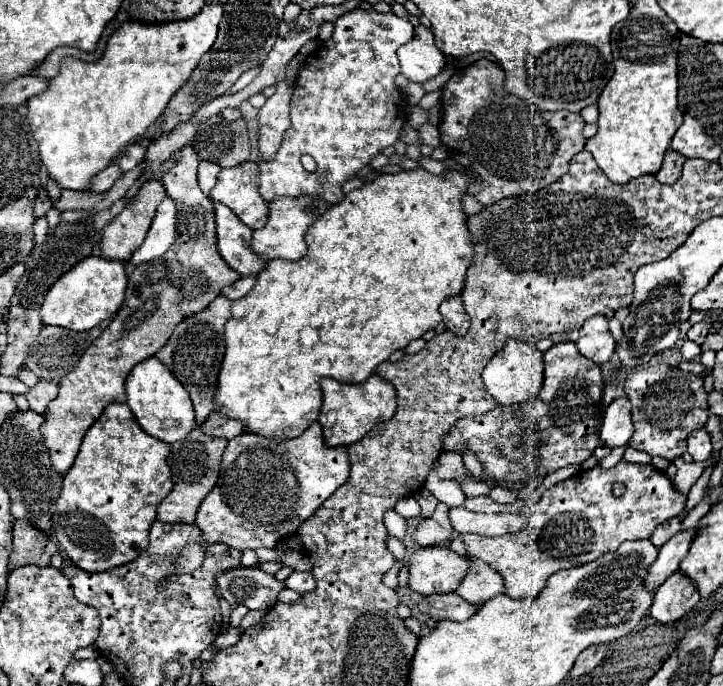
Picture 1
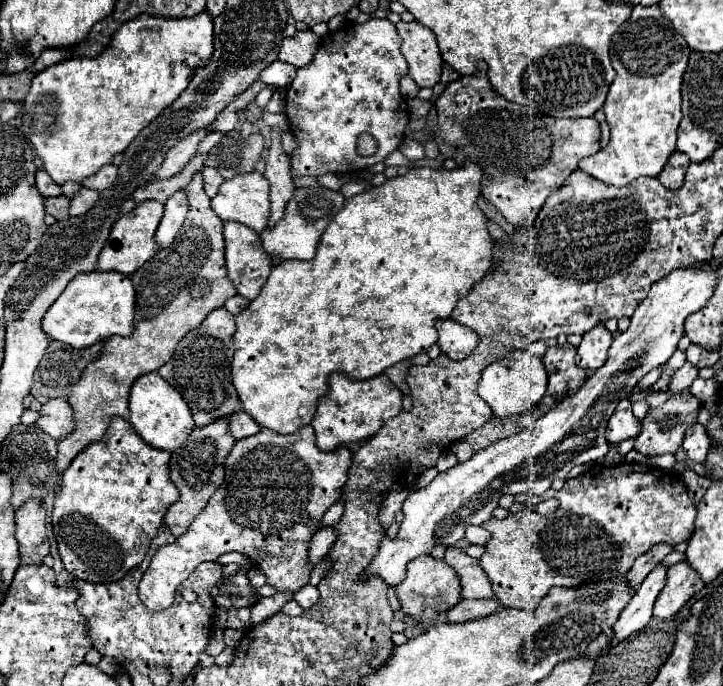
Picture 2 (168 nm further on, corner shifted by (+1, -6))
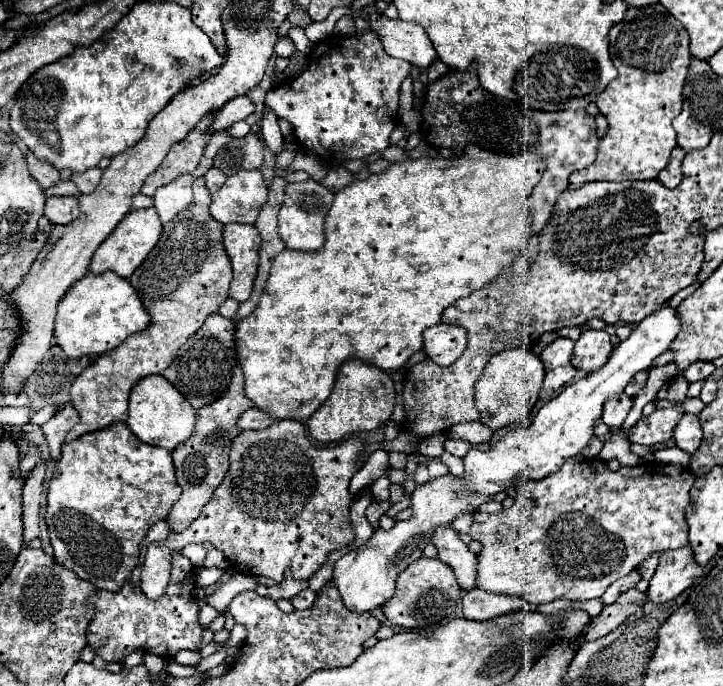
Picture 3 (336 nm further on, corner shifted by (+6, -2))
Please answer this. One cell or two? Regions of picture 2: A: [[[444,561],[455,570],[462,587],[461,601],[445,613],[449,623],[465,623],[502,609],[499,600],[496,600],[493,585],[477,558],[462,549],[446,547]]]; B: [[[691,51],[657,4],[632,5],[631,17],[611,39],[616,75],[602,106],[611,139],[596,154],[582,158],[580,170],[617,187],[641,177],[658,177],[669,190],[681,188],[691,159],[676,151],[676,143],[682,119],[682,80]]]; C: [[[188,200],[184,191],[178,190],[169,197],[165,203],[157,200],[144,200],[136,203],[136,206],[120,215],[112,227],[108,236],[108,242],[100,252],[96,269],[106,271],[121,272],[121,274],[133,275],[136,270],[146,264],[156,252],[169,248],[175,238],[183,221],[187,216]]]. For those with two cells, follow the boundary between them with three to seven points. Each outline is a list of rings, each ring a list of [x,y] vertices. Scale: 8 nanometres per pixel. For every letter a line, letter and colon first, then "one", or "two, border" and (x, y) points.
A: two, border (495, 598), (478, 599), (462, 599)
B: two, border (676, 151), (668, 157), (658, 176)
C: two, border (164, 203), (162, 215), (153, 237), (158, 250)

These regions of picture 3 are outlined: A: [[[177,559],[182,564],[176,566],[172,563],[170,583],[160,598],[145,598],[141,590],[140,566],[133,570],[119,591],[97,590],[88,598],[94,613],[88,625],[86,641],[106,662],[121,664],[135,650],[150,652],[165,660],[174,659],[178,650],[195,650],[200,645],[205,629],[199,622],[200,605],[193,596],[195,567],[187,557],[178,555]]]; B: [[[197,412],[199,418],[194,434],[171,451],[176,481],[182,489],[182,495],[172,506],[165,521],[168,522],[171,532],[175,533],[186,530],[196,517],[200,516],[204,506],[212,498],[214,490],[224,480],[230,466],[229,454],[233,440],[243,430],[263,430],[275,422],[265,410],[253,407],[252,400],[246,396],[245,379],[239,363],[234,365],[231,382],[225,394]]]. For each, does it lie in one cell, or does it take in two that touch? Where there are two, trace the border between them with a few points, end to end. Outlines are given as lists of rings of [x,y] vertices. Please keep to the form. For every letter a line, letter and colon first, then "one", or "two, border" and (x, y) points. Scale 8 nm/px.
A: one
B: two, border (253, 407), (246, 409), (237, 420), (237, 425), (242, 430)

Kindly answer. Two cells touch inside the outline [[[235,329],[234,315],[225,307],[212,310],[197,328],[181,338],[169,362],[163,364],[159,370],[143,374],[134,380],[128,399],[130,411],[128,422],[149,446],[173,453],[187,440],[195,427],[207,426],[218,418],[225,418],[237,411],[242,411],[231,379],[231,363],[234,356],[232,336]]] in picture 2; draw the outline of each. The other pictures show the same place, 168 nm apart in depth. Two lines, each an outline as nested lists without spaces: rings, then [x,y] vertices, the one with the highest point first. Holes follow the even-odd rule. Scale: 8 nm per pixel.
[[[225,307],[212,310],[197,328],[181,338],[169,362],[156,370],[185,399],[196,427],[207,426],[218,418],[242,411],[231,379],[231,363],[234,356],[232,336],[235,329],[234,315]]]
[[[156,371],[143,374],[134,380],[130,388],[128,407],[128,422],[133,425],[133,429],[142,440],[158,450],[173,453],[196,427],[185,399]]]

